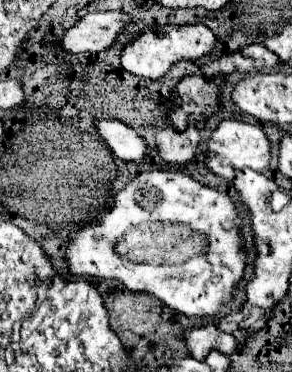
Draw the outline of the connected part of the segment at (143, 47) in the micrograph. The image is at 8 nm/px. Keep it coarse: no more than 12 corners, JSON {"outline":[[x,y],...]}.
{"outline":[[166,25],[124,47],[122,67],[158,81],[216,49],[204,25]]}

